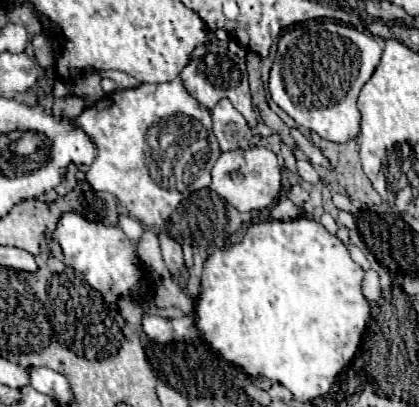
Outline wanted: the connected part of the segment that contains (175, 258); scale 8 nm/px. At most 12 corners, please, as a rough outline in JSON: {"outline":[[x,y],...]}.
{"outline":[[159,234],[163,260],[179,278],[183,262],[181,246],[167,234]]}

